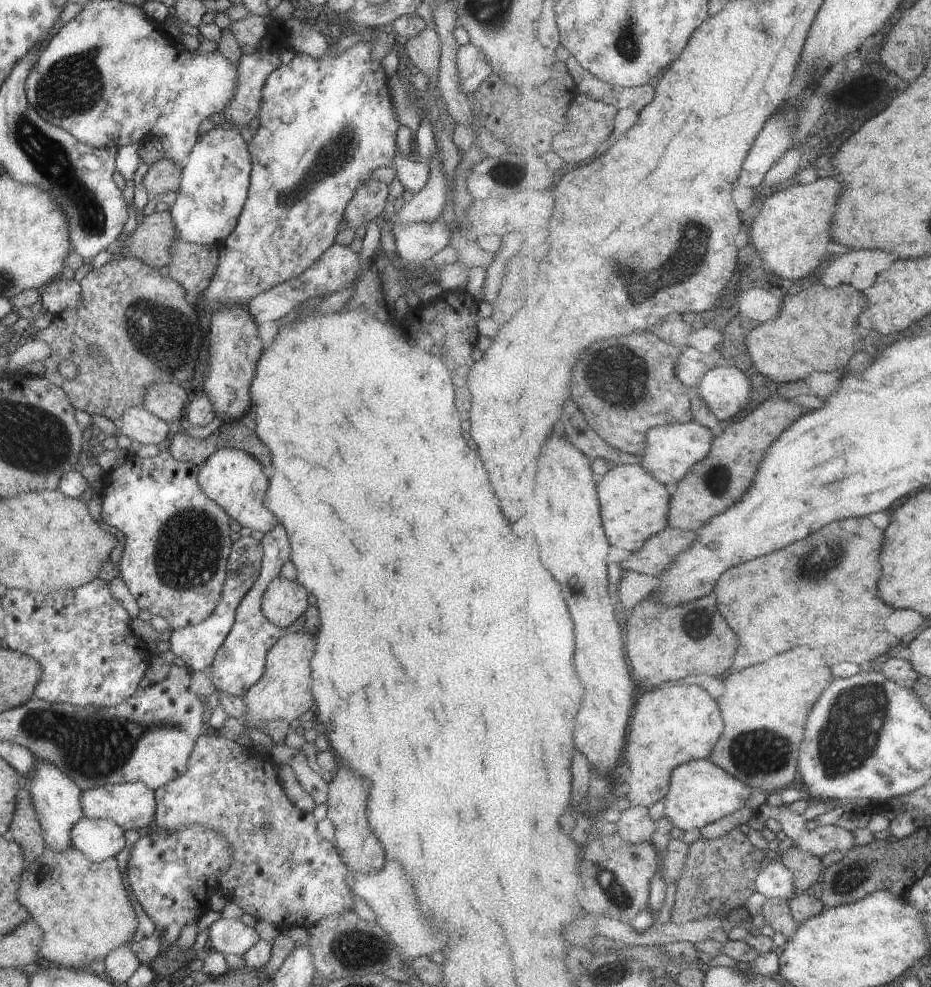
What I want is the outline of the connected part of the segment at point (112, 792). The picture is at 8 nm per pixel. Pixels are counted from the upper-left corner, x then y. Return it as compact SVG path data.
M139 781L87 788L79 796L79 804L81 804L82 815L86 818L111 820L124 832L127 830L146 831L154 818L156 808L154 792Z

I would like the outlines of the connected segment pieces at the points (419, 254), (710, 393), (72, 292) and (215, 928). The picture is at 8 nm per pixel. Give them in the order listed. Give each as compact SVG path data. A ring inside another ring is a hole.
M440 216L433 222L392 225L399 259L407 267L421 267L448 246L449 228Z
M731 364L715 366L692 389L719 421L731 420L732 416L742 413L754 391L751 380Z
M60 277L51 280L40 289L40 301L43 312L53 316L63 310L73 310L79 306L80 284L75 280L65 280Z
M219 918L208 928L209 951L242 956L259 940L254 928L237 918Z

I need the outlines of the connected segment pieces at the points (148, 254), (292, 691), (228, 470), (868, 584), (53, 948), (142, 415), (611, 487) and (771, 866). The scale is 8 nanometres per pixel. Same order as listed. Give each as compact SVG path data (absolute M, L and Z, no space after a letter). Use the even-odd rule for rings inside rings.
M168 211L152 212L151 214L139 217L137 226L130 234L119 237L116 240L114 247L121 248L121 252L113 252L112 256L115 258L134 257L141 260L146 266L159 269L165 267L169 263L169 244L175 241L175 232L173 232L172 222Z
M302 630L293 634L283 633L267 652L263 674L259 680L241 694L240 698L245 704L245 714L242 717L245 722L257 723L257 728L267 720L275 718L285 720L287 723L310 710L314 702L311 693L311 668L309 668L313 648L315 642ZM247 716L251 720L247 720Z
M223 448L213 452L199 466L197 484L227 514L241 527L251 531L267 533L277 525L277 518L263 506L268 479L263 473L261 464L245 451L240 449Z
M869 518L843 520L829 524L807 540L795 542L785 550L751 560L725 572L715 586L714 594L719 600L723 616L727 616L727 622L735 628L735 632L739 632L741 638L741 648L735 656L735 670L739 672L763 664L765 660L795 646L813 644L813 640L813 646L829 646L831 642L841 640L839 646L843 646L843 650L859 646L859 664L873 662L893 650L901 640L885 628L887 618L895 610L881 600L877 588L881 576L881 544L883 532L875 524L871 524Z
M46 845L33 862L25 864L15 892L18 904L27 910L29 919L43 932L38 949L40 961L54 967L83 970L94 960L104 961L104 957L116 947L129 944L129 936L136 931L138 920L135 920L127 895L125 879L114 857L92 862L72 847L53 852Z
M141 406L123 410L115 423L119 435L124 435L138 444L165 445L167 442L166 437L169 434L167 423L149 414Z
M639 463L614 466L599 484L599 498L603 504L603 524L613 546L637 552L651 536L663 532L669 526L667 516L671 494Z
M782 860L768 863L759 874L756 890L766 898L791 900L797 894L795 876L783 865Z

